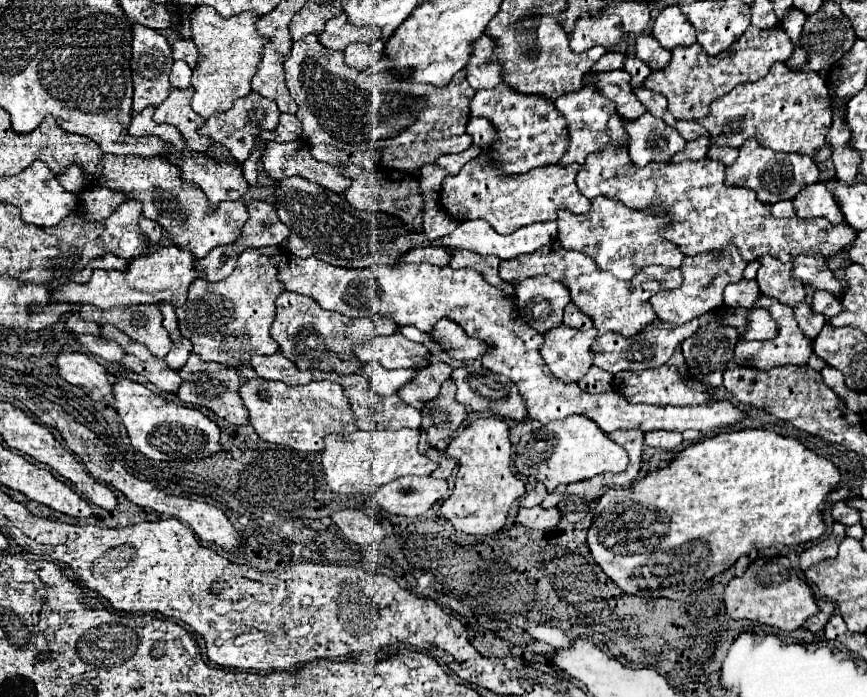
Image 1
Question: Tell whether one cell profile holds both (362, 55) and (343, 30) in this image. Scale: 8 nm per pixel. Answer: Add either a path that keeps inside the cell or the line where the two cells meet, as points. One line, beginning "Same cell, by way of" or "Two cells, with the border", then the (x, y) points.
Two cells, with the border (343, 51), (346, 49), (346, 46), (348, 46), (348, 44), (353, 44), (354, 42), (366, 42), (366, 44), (376, 46)

